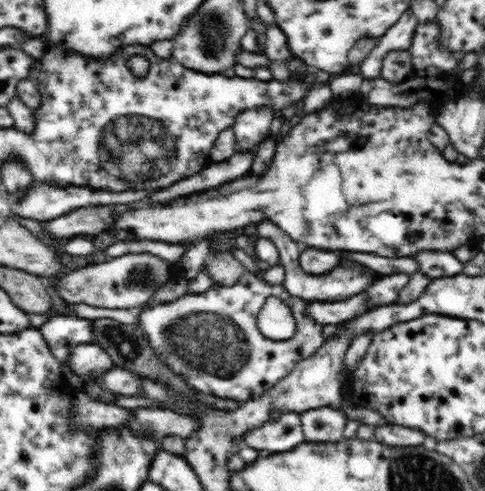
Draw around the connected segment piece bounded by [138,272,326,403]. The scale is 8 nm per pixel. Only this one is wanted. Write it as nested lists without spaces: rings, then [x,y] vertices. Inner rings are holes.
[[[246,272],[234,286],[220,286],[214,283],[203,293],[186,293],[169,303],[154,304],[138,313],[138,328],[146,336],[155,356],[158,356],[163,364],[177,376],[182,377],[193,389],[202,394],[243,403],[260,398],[284,376],[291,374],[298,362],[312,357],[325,344],[323,325],[314,322],[305,314],[305,306],[308,303],[310,302],[290,296],[282,283],[270,286],[254,273]],[[268,296],[275,296],[290,307],[296,321],[296,332],[292,338],[276,341],[260,332],[258,314]]]

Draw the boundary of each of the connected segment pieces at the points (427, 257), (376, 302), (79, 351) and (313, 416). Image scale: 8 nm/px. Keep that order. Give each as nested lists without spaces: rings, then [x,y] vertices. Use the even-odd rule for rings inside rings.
[[[424,250],[412,257],[418,261],[418,267],[420,267],[422,274],[430,279],[446,278],[462,273],[462,263],[456,259],[454,252]]]
[[[398,272],[398,274],[390,274],[390,276],[379,276],[367,290],[367,302],[371,304],[369,308],[375,309],[396,303],[397,295],[406,286],[410,275],[405,272]]]
[[[97,343],[80,344],[70,353],[70,369],[80,376],[90,376],[95,372],[115,369],[112,358]]]
[[[330,406],[306,410],[299,414],[305,442],[338,442],[344,438],[348,420],[344,411]]]

